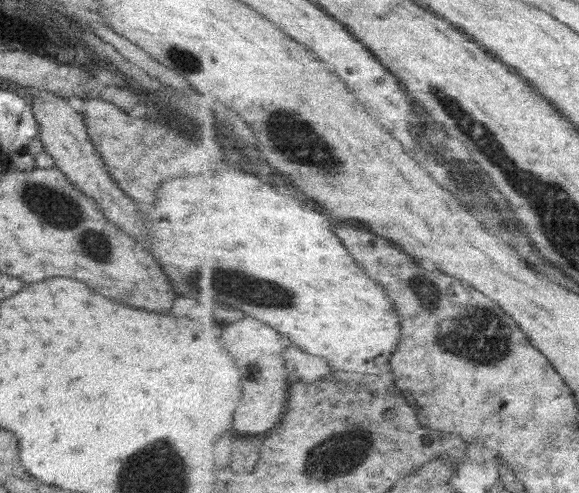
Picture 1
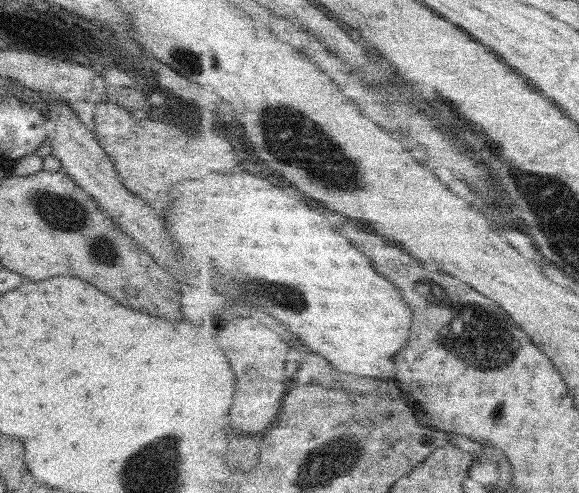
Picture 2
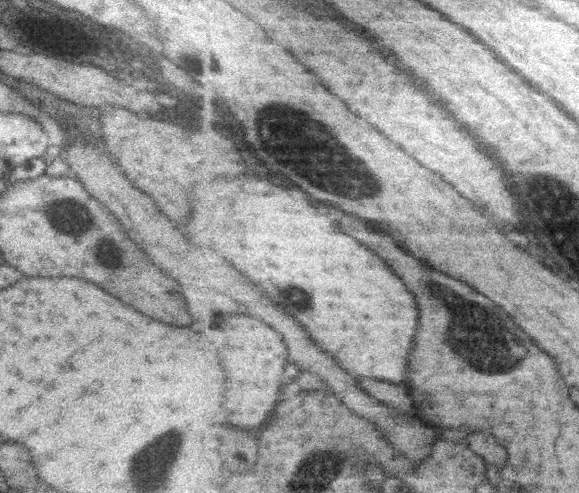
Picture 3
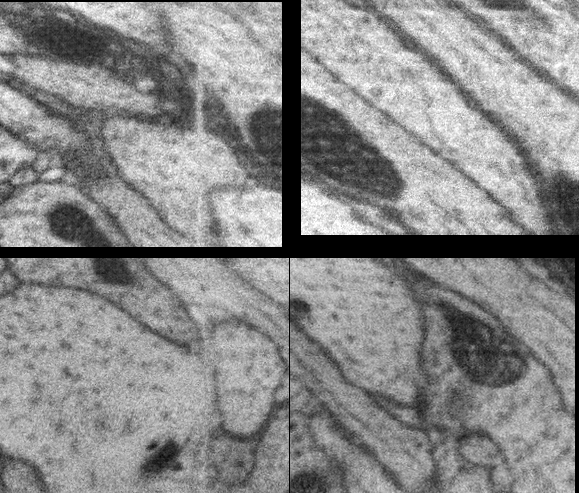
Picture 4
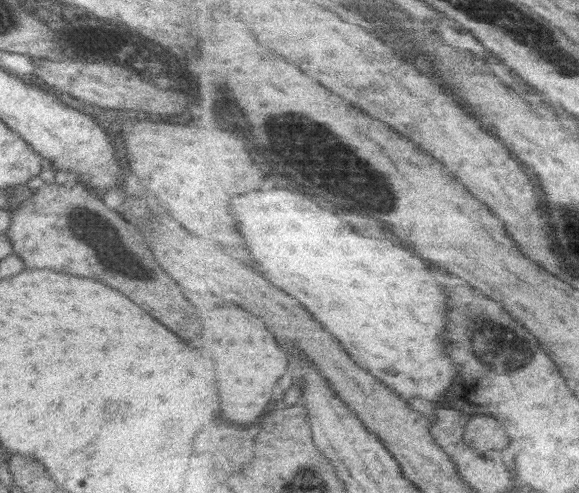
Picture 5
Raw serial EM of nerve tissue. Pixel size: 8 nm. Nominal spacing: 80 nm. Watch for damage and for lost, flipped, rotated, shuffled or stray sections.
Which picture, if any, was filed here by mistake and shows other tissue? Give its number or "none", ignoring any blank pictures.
none

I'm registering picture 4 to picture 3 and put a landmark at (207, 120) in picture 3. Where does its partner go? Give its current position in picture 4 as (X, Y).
(199, 121)

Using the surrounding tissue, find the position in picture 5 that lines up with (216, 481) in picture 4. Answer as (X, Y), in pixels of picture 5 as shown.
(217, 470)

